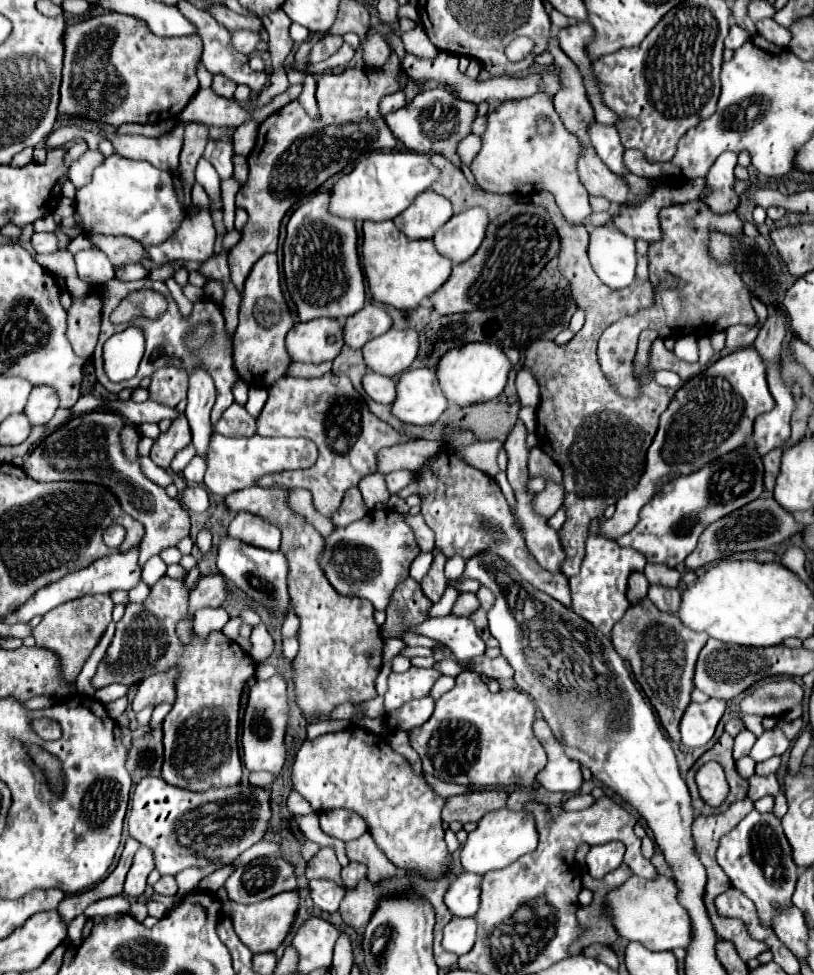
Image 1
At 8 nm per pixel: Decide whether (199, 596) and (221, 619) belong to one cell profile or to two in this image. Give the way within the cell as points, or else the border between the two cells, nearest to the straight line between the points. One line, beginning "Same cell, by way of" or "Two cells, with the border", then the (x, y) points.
Two cells, with the border (191, 620), (195, 615), (195, 612), (197, 610), (203, 609), (204, 607), (218, 608), (224, 606)

